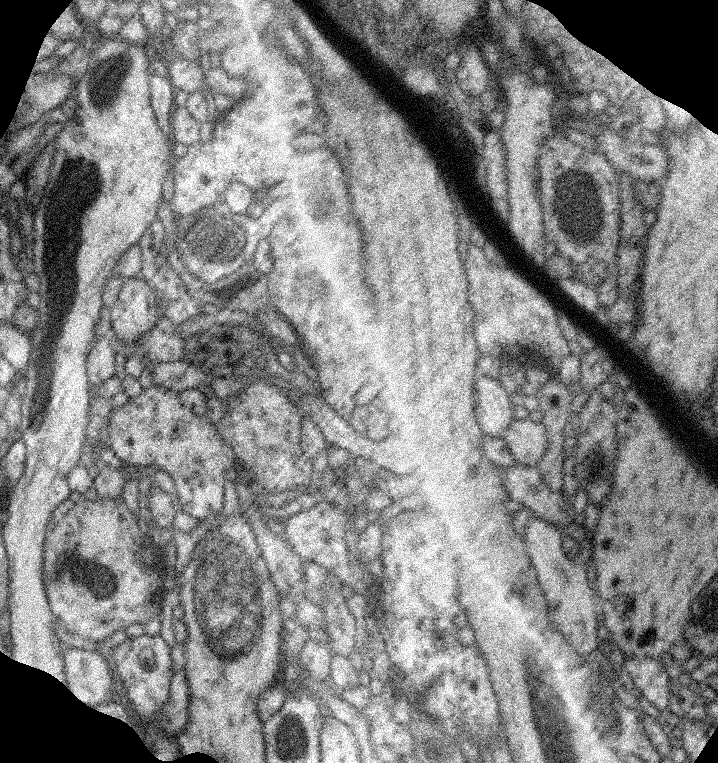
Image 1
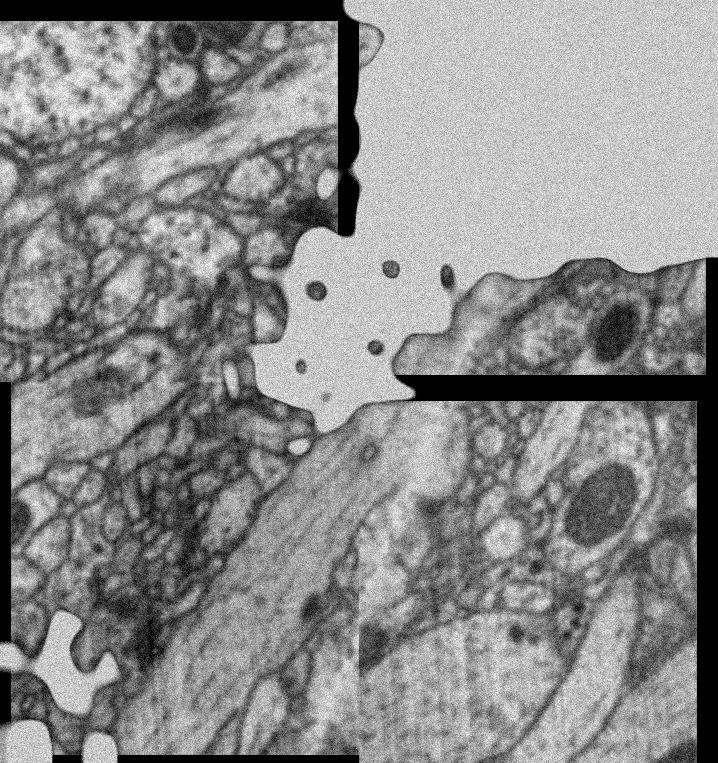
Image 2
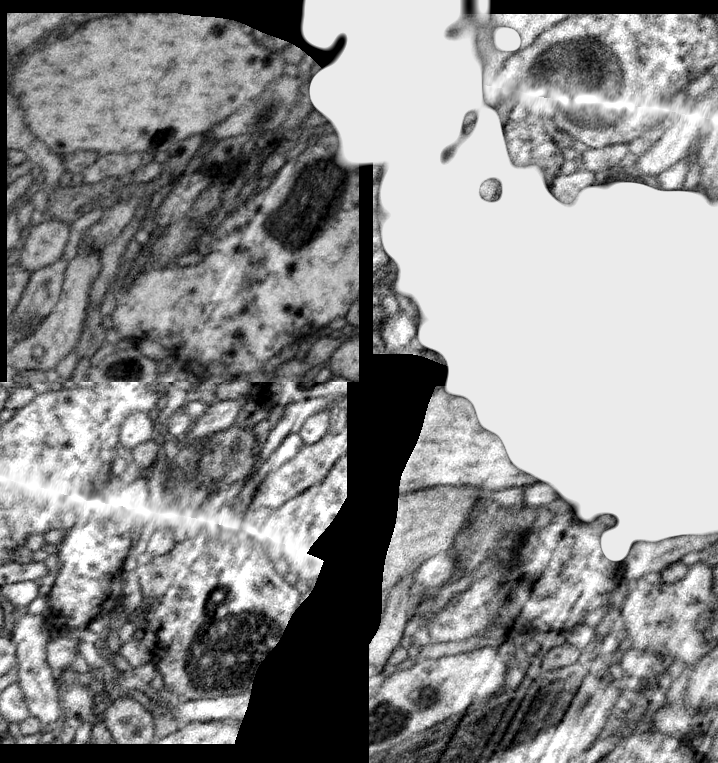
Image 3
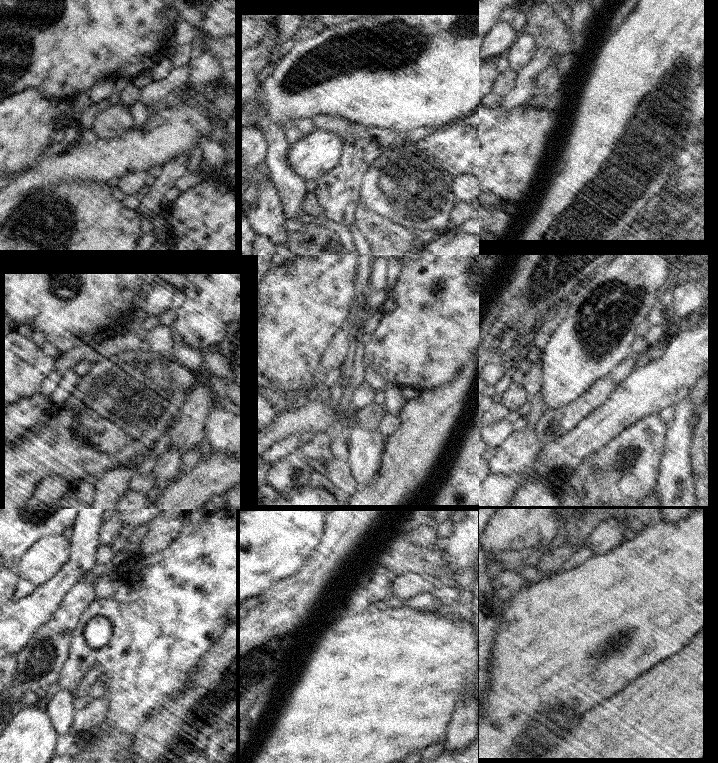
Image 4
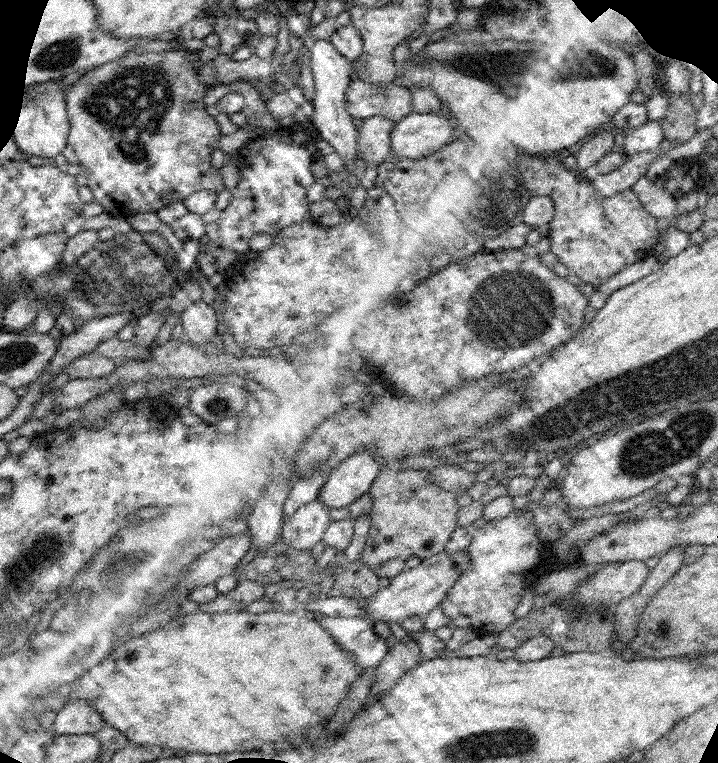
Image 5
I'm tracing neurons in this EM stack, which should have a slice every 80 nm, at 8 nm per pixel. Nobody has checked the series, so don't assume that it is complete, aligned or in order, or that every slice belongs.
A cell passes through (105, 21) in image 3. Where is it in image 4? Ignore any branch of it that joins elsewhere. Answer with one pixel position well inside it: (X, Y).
(343, 704)

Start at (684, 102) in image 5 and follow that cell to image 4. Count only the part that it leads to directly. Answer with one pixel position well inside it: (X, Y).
(546, 30)

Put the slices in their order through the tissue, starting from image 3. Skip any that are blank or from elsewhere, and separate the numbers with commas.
3, 5, 4, 1, 2

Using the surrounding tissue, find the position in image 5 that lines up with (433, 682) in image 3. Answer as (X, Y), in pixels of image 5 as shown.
(644, 465)

